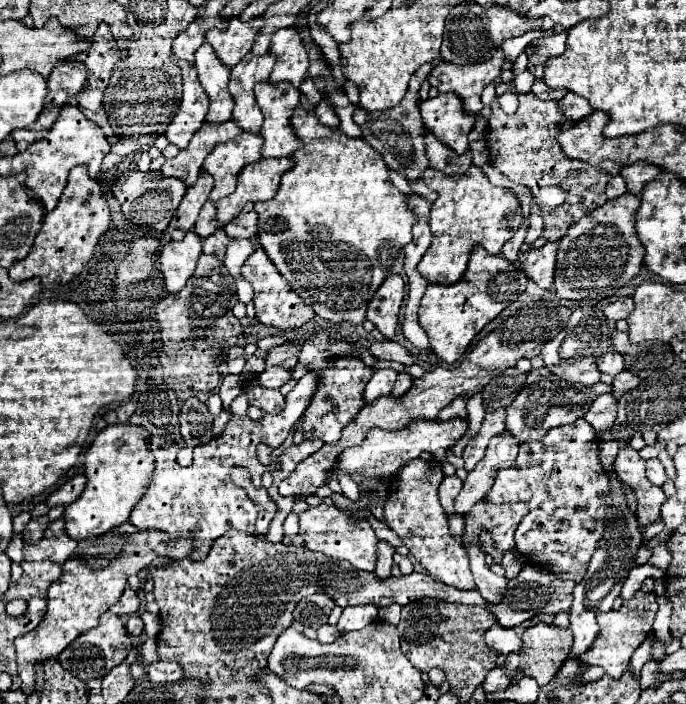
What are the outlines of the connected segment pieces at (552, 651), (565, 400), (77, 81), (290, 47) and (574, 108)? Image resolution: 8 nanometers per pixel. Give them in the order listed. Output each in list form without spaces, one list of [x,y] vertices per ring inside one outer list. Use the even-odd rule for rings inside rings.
[[[538,623],[534,627],[528,627],[522,635],[522,649],[518,653],[512,653],[508,655],[506,659],[506,665],[504,665],[504,673],[506,677],[514,677],[518,671],[522,671],[526,677],[532,677],[538,681],[540,687],[548,685],[556,673],[560,671],[562,663],[568,659],[568,653],[570,653],[570,647],[572,647],[572,639],[570,639],[570,629],[558,629],[558,627],[552,627],[552,625],[544,625],[544,623]]]
[[[546,367],[530,371],[526,379],[526,387],[506,409],[506,431],[514,435],[518,443],[540,441],[550,429],[562,427],[566,423],[574,423],[576,419],[584,417],[590,405],[594,403],[594,399],[602,393],[610,393],[610,385],[604,383],[596,383],[592,387],[570,385],[570,383],[562,383],[562,379],[554,377],[554,373],[550,373]]]
[[[64,59],[54,67],[48,77],[48,95],[44,101],[46,109],[62,107],[68,97],[76,95],[86,81],[86,67],[80,61]]]
[[[294,27],[276,31],[270,41],[270,53],[276,55],[270,83],[278,85],[282,81],[288,81],[300,89],[300,83],[308,73],[308,53],[298,37],[298,31]]]
[[[566,93],[564,99],[558,101],[558,107],[562,115],[566,115],[570,121],[580,121],[592,113],[592,107],[590,103],[586,103],[586,99],[582,99],[580,95],[570,95],[570,93]]]

